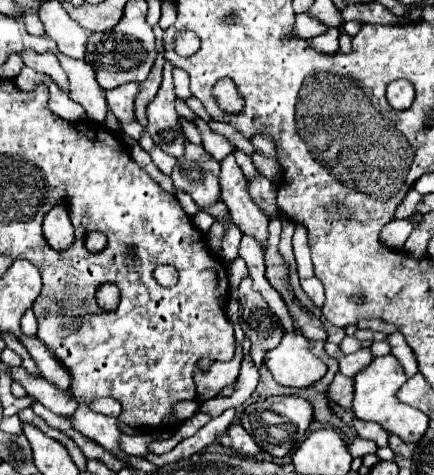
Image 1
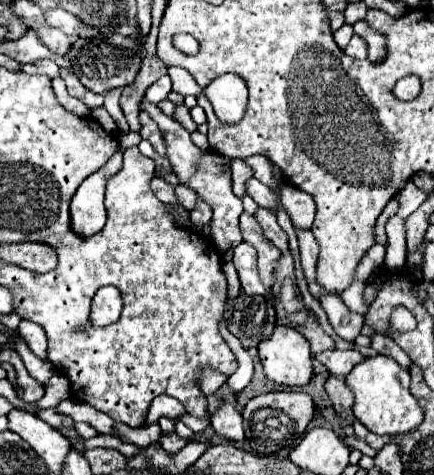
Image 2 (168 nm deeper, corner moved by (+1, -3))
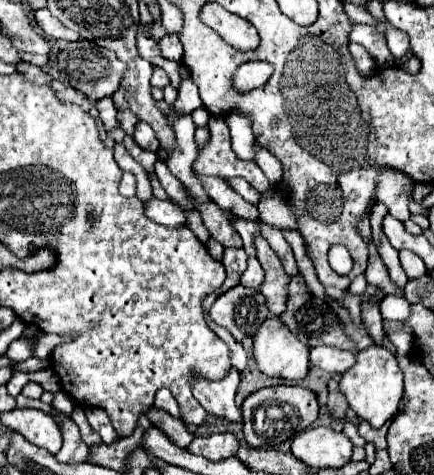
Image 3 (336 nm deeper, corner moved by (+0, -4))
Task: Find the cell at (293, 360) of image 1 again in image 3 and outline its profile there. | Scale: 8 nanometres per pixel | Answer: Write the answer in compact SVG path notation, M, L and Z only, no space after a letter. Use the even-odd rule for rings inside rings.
M278 317L260 325L252 337L252 351L260 371L268 377L302 381L310 369L308 347L300 343Z

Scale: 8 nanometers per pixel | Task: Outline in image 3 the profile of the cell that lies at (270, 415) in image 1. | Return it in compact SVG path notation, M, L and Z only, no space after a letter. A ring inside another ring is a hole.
M276 385L264 387L252 393L242 403L244 417L244 439L250 447L268 447L274 449L282 441L290 439L294 433L310 427L318 417L318 401L316 395L300 385Z

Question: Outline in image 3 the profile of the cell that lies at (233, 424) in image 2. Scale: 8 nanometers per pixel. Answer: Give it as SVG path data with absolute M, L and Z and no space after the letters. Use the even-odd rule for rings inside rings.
M230 367L228 375L220 381L208 381L196 375L192 379L192 393L208 413L230 421L242 421L242 413L234 403L238 385L240 385L240 373L236 367Z

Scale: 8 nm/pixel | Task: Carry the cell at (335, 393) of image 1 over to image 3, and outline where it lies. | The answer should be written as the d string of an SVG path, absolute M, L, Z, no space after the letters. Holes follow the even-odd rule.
M336 379L328 381L328 411L330 411L330 415L334 419L342 419L346 415L346 411L348 411L348 401L340 393Z

